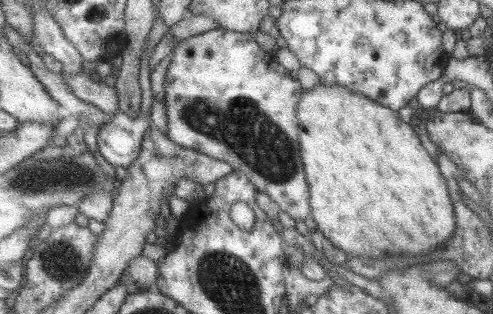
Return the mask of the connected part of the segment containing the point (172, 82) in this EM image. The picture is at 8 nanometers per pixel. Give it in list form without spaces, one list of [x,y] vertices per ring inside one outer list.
[[[219,27],[217,29],[203,31],[203,33],[193,35],[193,37],[187,37],[179,41],[179,43],[174,43],[171,54],[172,58],[166,69],[164,81],[162,83],[164,89],[164,98],[162,102],[167,118],[167,137],[185,149],[191,149],[213,159],[224,161],[229,164],[233,170],[245,173],[247,179],[255,186],[255,189],[259,192],[266,193],[267,196],[275,202],[278,209],[285,212],[285,214],[290,216],[294,221],[303,221],[305,218],[309,218],[309,190],[299,151],[298,121],[297,113],[295,113],[295,110],[297,110],[297,102],[302,94],[302,89],[299,81],[289,76],[288,67],[286,67],[281,60],[278,60],[276,56],[263,51],[255,42],[254,33],[229,31]]]

